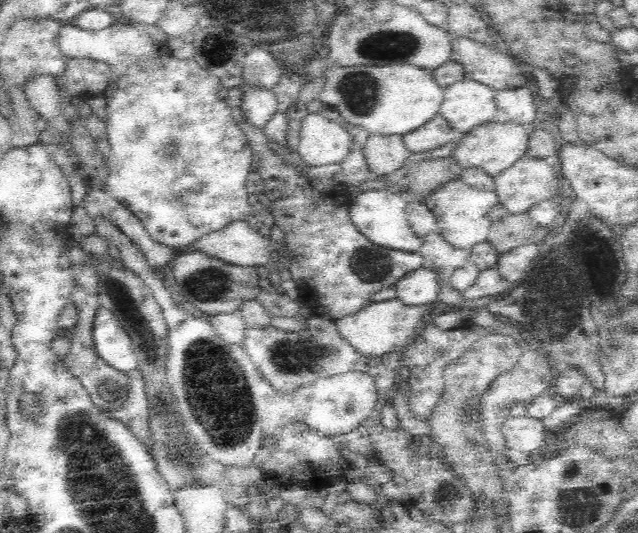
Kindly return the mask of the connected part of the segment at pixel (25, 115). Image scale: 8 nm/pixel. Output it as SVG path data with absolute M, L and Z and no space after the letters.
M14 89L10 94L13 115L9 118L12 127L12 147L28 147L38 143L38 136L49 126L29 104L22 89Z

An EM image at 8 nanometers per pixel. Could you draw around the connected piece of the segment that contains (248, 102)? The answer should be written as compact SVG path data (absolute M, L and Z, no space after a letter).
M243 83L240 110L246 123L263 129L266 123L277 113L275 94L266 88Z

